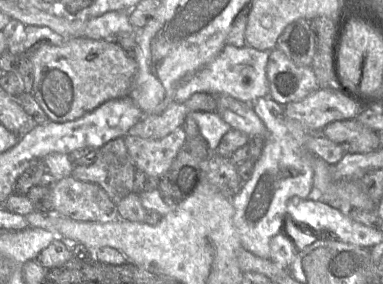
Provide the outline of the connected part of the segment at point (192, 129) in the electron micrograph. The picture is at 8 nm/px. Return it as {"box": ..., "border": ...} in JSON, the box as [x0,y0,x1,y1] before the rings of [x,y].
{"box":[158,117,211,202],"border":[[[186,117],[182,126],[186,142],[170,168],[160,177],[158,189],[175,202],[190,196],[202,178],[206,178],[206,161],[211,155],[196,122]]]}

